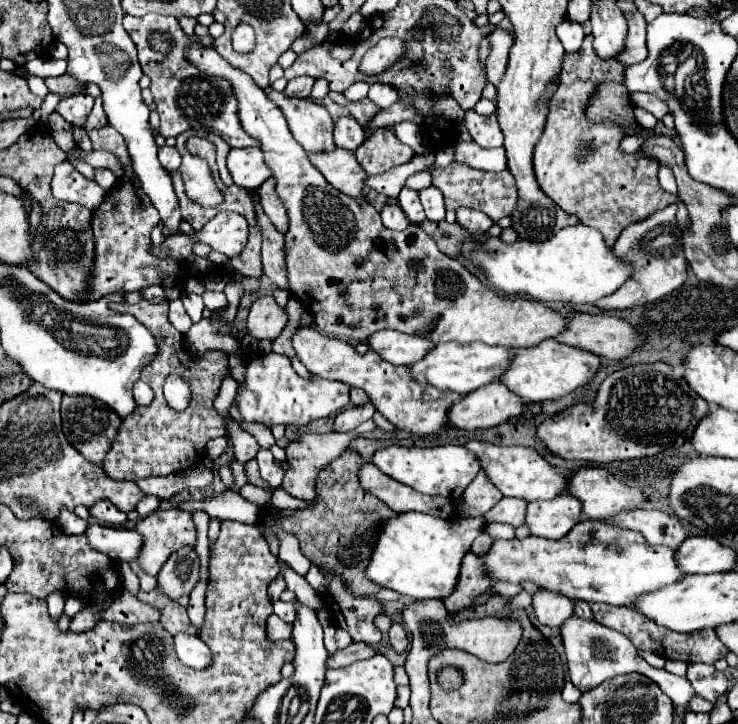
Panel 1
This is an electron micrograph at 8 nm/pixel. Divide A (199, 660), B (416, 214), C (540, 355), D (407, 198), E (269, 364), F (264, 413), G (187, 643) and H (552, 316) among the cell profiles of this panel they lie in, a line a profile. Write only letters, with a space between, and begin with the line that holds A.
A G
B D
C
E F
H

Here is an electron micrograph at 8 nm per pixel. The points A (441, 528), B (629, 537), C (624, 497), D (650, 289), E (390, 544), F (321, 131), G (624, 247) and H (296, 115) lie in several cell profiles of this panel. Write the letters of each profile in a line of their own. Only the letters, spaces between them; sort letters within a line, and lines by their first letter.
A E
B
C
D G
F H

